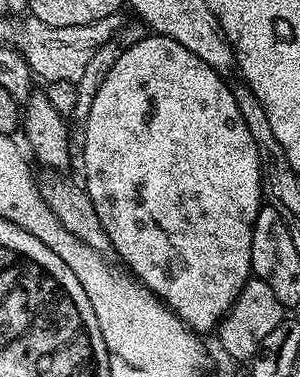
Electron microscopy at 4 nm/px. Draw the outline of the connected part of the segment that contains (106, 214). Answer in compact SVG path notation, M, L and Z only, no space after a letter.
M152 33L146 38L132 41L121 52L117 64L109 68L105 80L101 80L101 88L97 88L97 96L93 96L89 116L85 119L84 126L87 127L83 130L83 170L87 173L85 189L96 209L101 228L107 234L110 249L115 249L123 257L124 264L128 266L126 269L155 298L171 310L188 330L199 336L203 336L206 330L214 331L218 327L227 309L234 304L240 288L252 277L253 224L257 220L259 207L265 202L257 147L241 116L237 100L233 98L230 85L226 81L223 83L223 80L225 78L222 73L210 67L205 60L199 59L177 40Z

